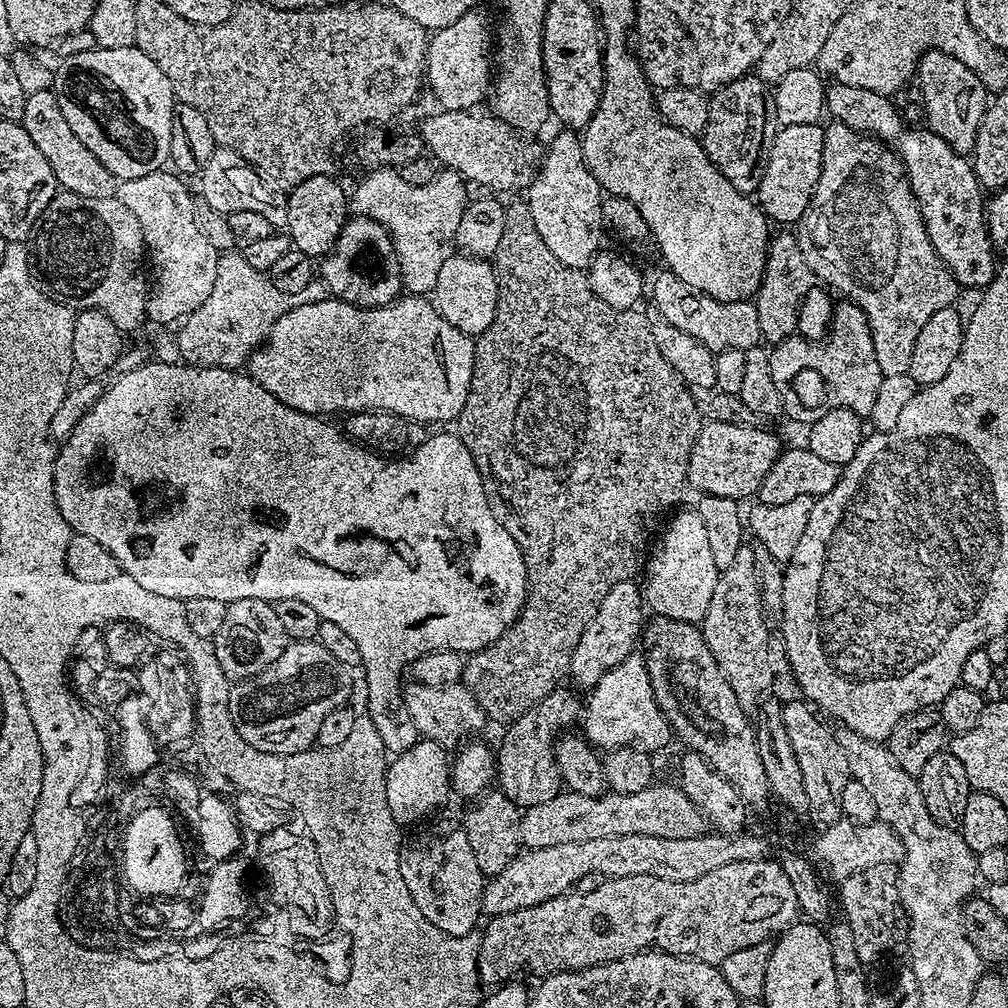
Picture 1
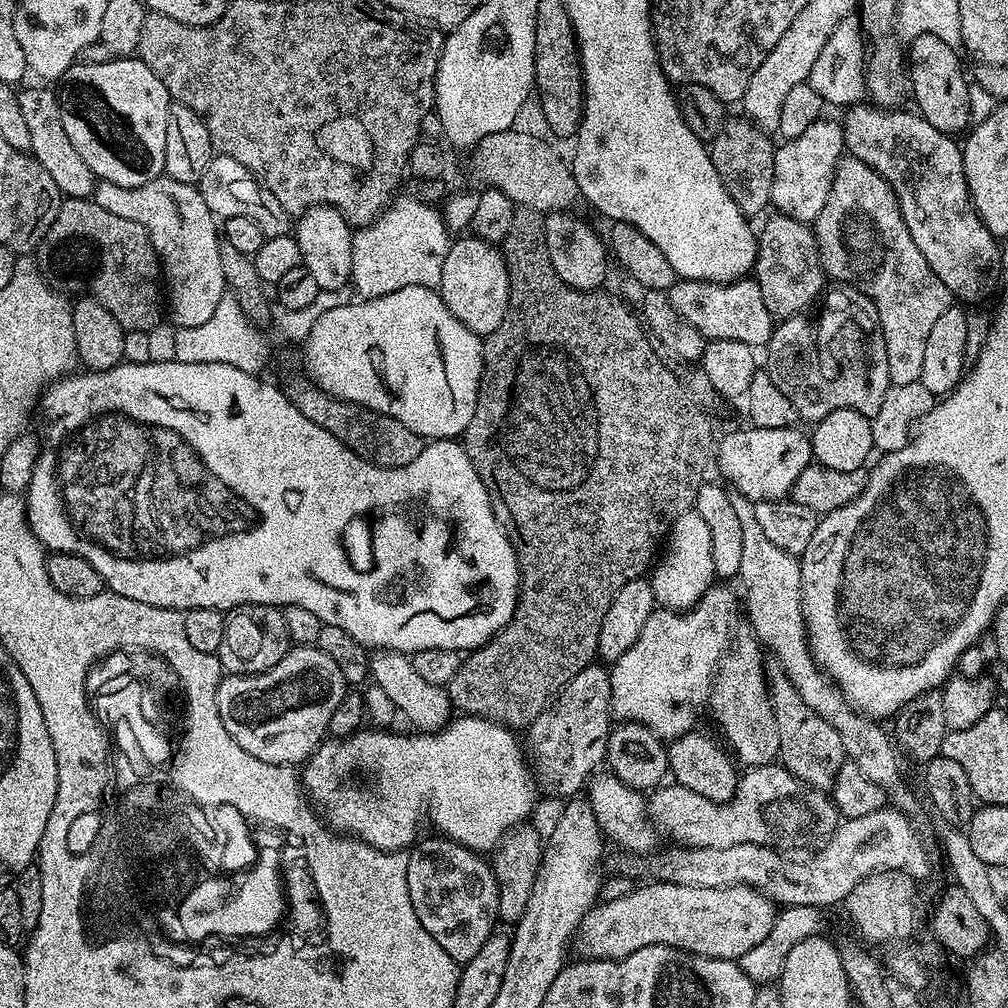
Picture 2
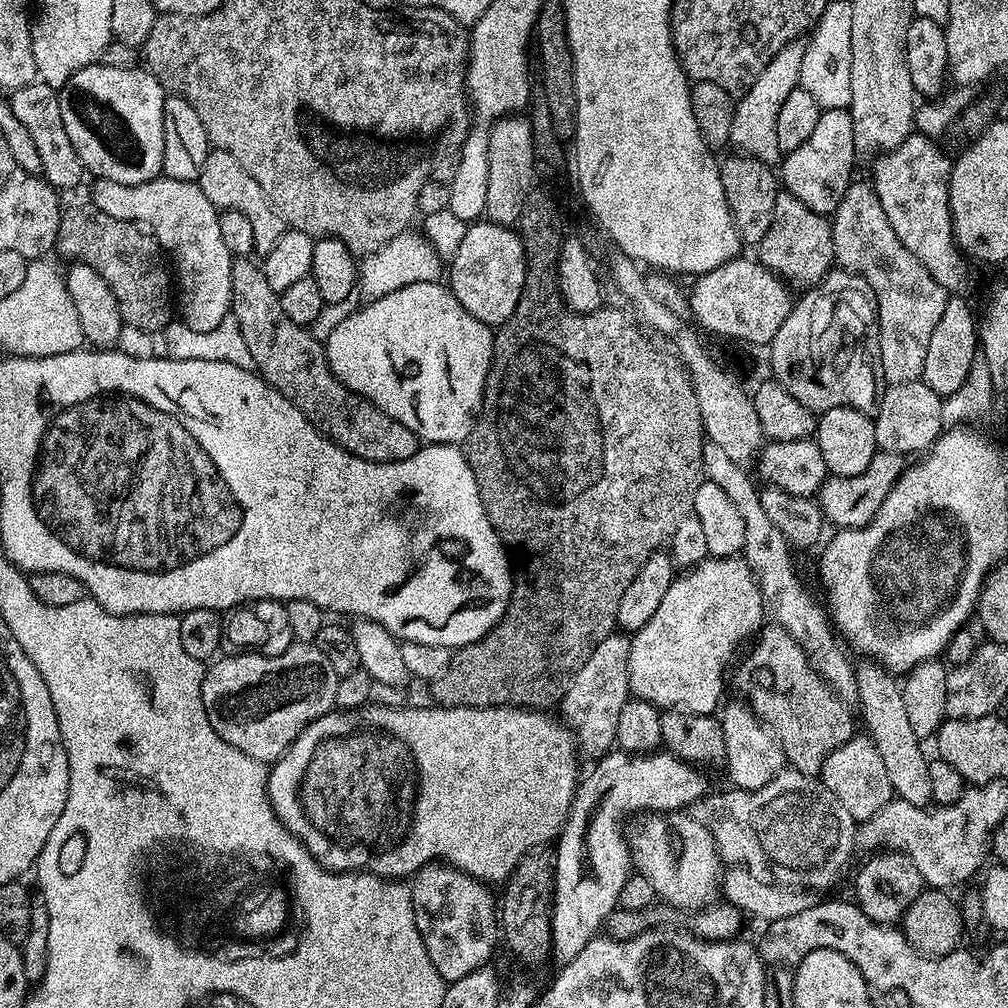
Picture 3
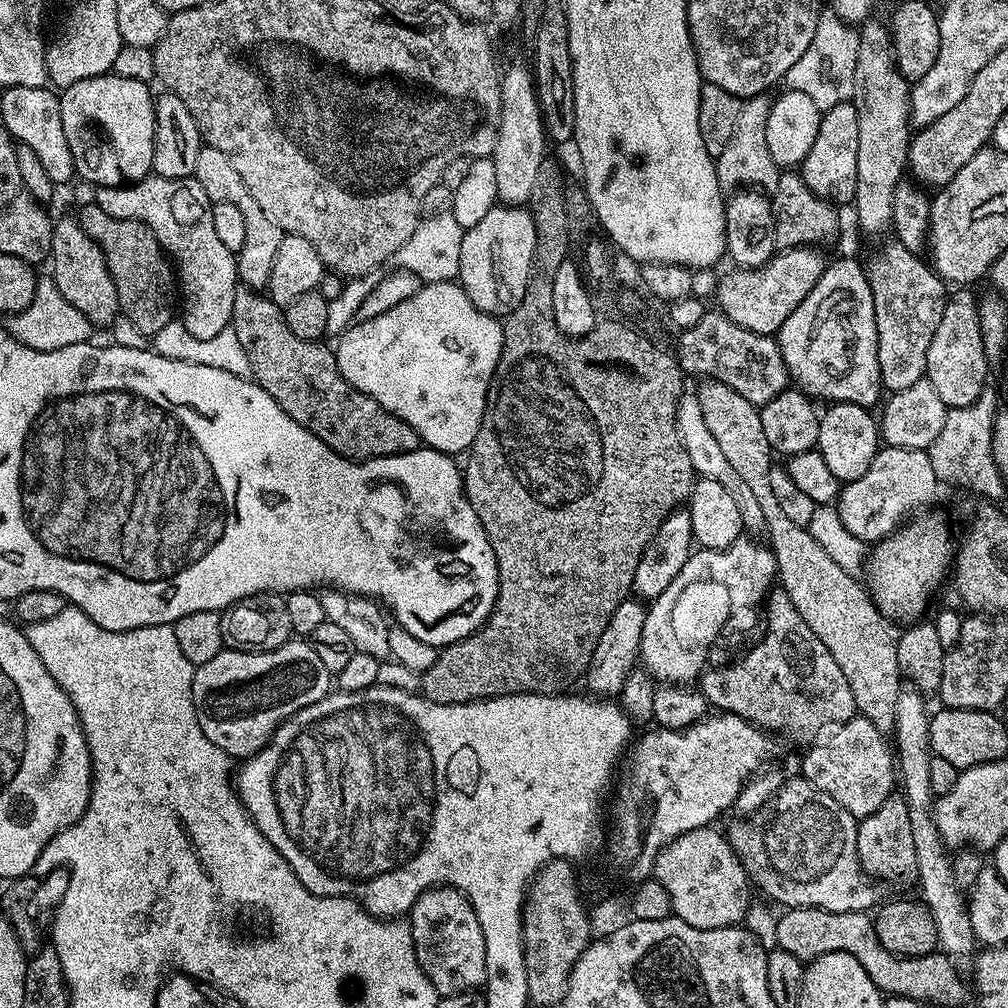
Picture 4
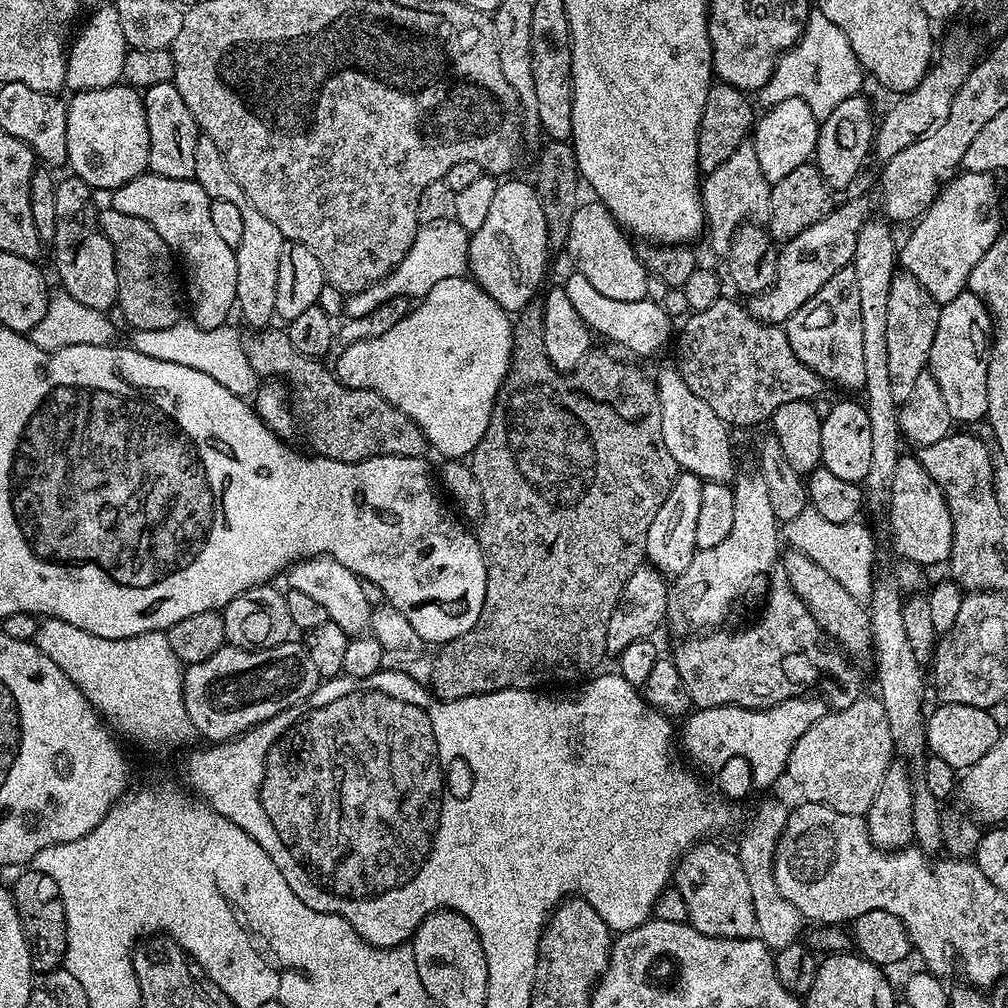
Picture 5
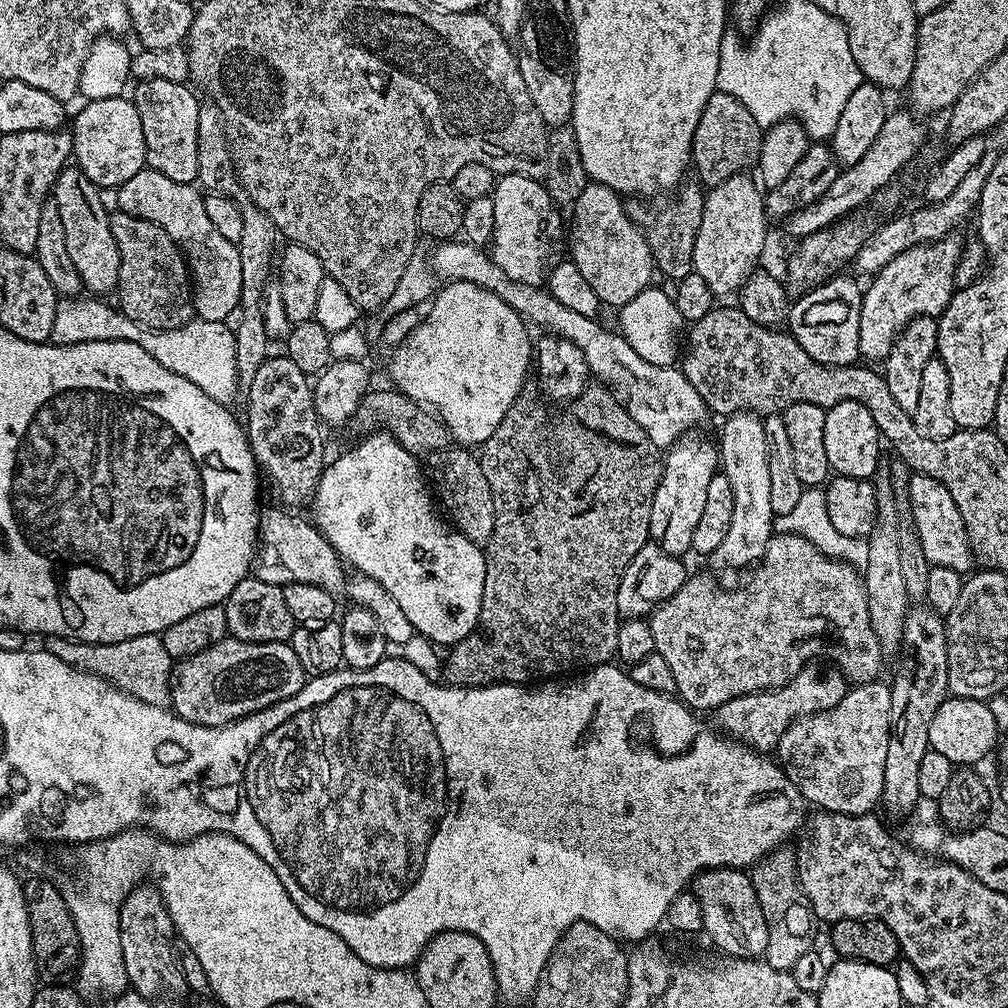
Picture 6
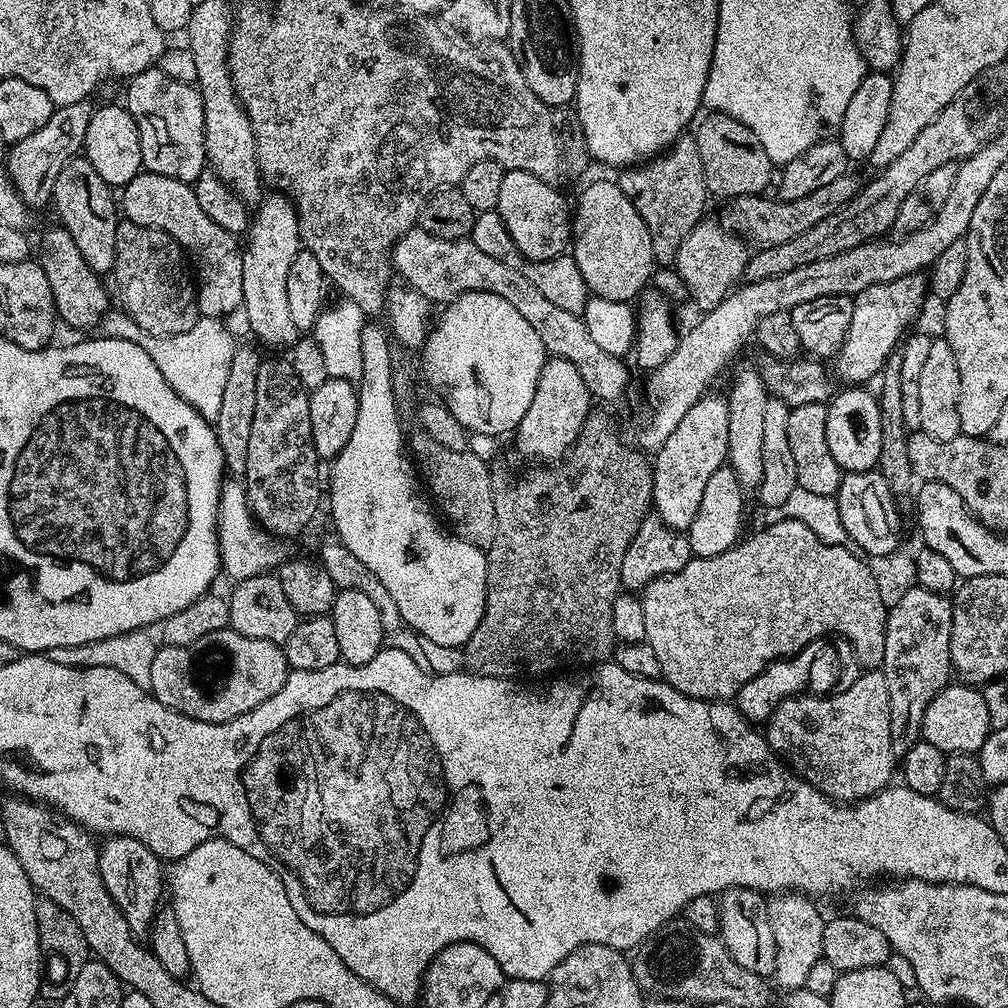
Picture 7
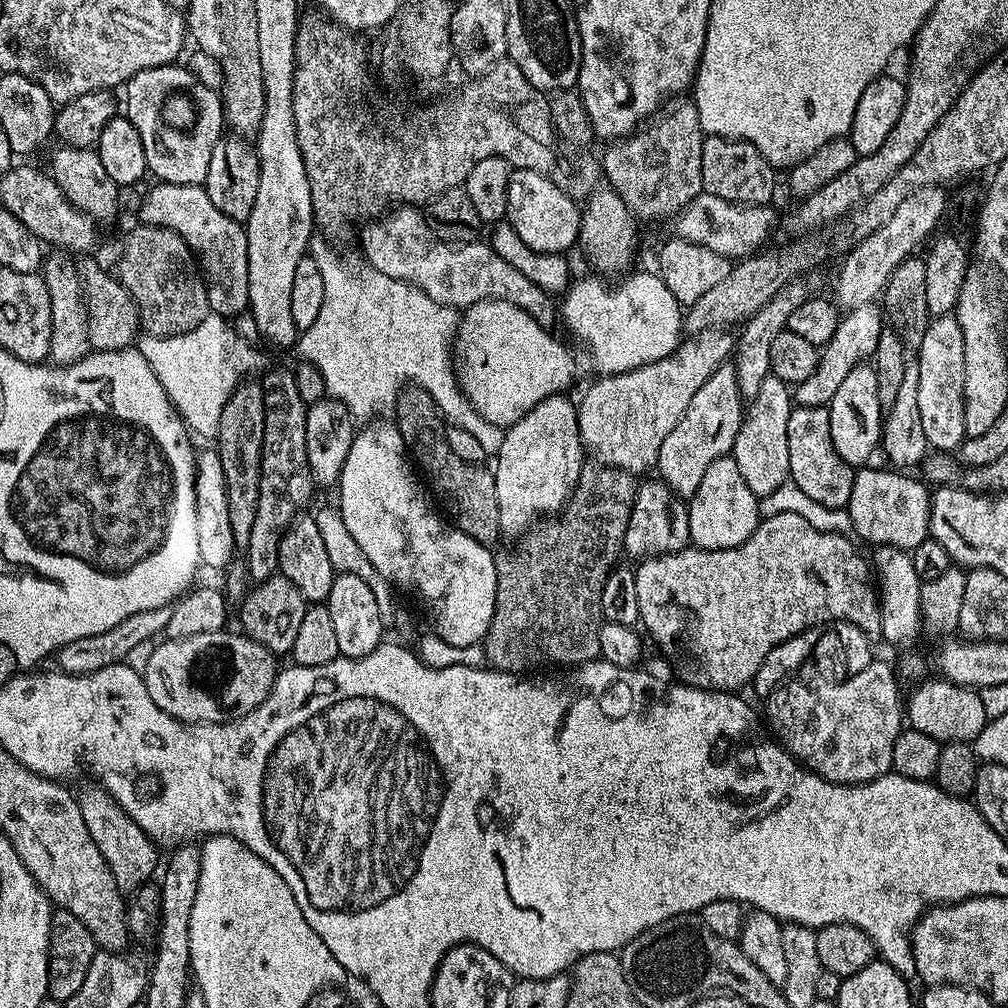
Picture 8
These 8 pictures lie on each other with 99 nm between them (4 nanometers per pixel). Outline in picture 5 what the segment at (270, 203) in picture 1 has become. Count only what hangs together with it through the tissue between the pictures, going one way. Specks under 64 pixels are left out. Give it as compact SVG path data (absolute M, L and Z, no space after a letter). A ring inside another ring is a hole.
M197 135L194 146L194 174L196 183L206 190L209 200L221 200L222 202L234 202L242 213L242 238L234 249L236 265L238 266L238 286L236 287L236 303L238 312L244 315L244 320L252 330L263 330L273 323L276 316L274 297L278 295L278 257L282 255L282 246L286 242L282 230L262 214L246 198L246 190L238 186L238 182L230 174L230 170L224 161L222 150L210 142L206 135Z

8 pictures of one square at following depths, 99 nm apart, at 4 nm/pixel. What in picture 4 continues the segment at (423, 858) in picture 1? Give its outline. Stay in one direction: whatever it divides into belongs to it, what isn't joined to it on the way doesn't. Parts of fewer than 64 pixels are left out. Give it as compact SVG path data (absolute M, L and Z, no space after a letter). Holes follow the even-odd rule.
M427 888L414 902L410 913L412 937L418 966L430 978L437 997L472 994L488 983L486 938L482 938L480 916L456 888Z

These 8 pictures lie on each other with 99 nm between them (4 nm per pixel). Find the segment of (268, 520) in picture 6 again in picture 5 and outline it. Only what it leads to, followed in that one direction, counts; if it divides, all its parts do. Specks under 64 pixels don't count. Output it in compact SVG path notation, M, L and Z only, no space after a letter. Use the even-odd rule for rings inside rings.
M310 556L306 560L297 560L291 568L287 569L287 576L287 587L315 598L326 610L328 619L342 626L348 637L359 636L369 631L373 601L368 601L368 592L364 589L367 588L365 581L361 580L357 573L346 570L342 562L338 562L333 556Z

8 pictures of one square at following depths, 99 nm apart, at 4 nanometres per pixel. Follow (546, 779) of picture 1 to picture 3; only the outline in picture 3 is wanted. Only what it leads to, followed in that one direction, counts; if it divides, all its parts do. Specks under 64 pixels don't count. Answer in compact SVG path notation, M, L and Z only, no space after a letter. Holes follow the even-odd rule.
M613 634L602 638L594 646L594 654L586 658L586 666L578 670L568 681L566 694L558 705L559 715L576 737L579 751L591 758L599 758L613 751L616 744L618 717L622 706L630 698L628 691L628 663L630 662L631 639L624 634Z

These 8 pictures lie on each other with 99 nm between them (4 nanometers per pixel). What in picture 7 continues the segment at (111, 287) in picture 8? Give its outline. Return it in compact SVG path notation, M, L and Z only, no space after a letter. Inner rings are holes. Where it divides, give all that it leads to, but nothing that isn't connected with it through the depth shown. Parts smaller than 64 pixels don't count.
M62 226L48 228L40 236L40 256L38 263L46 274L46 282L50 282L50 290L54 298L57 317L64 320L72 328L95 329L104 315L110 311L108 292L104 289L101 273L90 270L78 251L74 238L70 238L70 230Z

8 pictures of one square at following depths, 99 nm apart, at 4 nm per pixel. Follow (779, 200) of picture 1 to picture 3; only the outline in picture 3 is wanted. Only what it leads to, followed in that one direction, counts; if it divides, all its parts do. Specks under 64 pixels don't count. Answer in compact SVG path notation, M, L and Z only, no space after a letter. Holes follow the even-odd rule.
M826 108L810 136L797 149L783 157L778 180L783 191L794 194L802 206L810 206L820 216L831 217L842 202L846 190L854 183L852 171L858 157L854 150L854 122L847 108Z

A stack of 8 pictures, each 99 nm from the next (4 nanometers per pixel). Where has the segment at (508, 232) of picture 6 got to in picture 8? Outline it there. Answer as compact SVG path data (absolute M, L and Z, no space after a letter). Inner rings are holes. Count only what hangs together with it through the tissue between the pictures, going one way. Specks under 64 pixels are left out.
M527 170L513 171L508 187L507 223L514 226L518 238L535 252L567 253L567 248L575 249L578 244L581 205L570 199L554 182L542 174Z

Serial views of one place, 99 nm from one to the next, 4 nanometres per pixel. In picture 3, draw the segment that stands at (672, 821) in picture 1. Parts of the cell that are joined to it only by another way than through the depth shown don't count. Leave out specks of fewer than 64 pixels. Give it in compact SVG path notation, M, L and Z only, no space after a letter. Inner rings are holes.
M786 766L758 790L751 792L729 787L727 791L705 794L694 804L696 819L710 830L710 834L714 834L718 854L725 865L749 868L758 878L801 890L821 890L839 882L856 848L858 824L846 806L842 806L842 802L838 802L838 798L834 798L819 779Z

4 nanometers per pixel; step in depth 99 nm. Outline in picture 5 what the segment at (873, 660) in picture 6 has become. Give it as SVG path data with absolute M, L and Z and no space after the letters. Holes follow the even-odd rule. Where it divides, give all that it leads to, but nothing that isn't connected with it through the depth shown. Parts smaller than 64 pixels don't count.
M773 567L771 576L772 585L768 588L768 601L760 612L760 621L757 624L752 624L745 632L736 632L733 636L720 632L724 630L712 630L707 634L692 634L681 639L684 641L677 646L674 659L678 666L678 674L682 674L682 682L690 693L693 705L696 708L714 706L769 708L783 700L811 693L815 689L812 687L823 676L828 676L824 680L823 695L829 705L833 709L850 706L857 698L865 695L863 674L851 664L852 660L843 651L834 647L833 641L820 628L810 610L803 604L802 598L791 588L783 567Z

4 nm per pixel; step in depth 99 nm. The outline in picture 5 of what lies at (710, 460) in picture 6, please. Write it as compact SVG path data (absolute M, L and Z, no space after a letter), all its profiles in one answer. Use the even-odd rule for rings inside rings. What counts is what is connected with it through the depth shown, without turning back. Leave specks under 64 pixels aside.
M681 471L676 477L670 494L666 494L666 502L658 506L658 514L654 514L654 522L650 522L650 534L646 534L647 563L657 568L665 578L682 575L686 566L694 562L694 554L698 550L694 533L698 527L698 506L702 502L701 480L692 472Z

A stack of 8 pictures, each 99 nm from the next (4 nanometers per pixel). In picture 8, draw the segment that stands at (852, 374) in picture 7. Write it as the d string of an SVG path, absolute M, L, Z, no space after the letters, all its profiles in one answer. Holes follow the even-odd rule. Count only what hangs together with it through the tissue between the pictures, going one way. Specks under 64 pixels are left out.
M869 306L856 308L843 315L840 319L838 330L834 330L834 338L823 345L820 352L820 364L806 378L806 382L795 385L794 400L799 406L818 406L825 407L838 394L839 388L842 387L842 378L850 374L859 364L871 361L876 355L878 346L878 336L882 330L882 312L879 307Z

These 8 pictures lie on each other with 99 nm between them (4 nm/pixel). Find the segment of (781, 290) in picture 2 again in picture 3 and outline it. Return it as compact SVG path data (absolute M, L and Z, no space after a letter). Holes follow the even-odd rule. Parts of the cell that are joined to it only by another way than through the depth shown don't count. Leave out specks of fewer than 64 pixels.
M777 191L770 230L766 230L766 238L762 238L758 252L760 264L780 277L785 284L799 290L815 288L833 271L836 258L829 217L820 216L810 210L810 206L802 206L794 194Z

